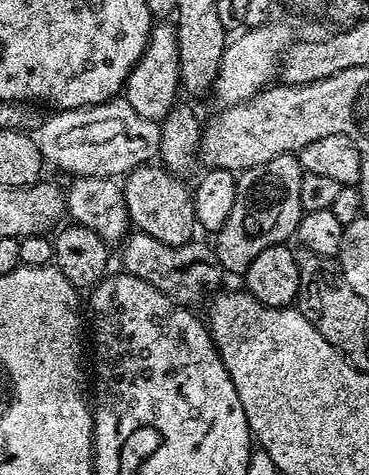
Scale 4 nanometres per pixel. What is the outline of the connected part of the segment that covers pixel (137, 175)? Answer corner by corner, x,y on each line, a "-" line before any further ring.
161,165
140,166
125,176
124,190
131,224
164,245
184,246
193,240
196,235
194,197
191,188
182,183
185,182
179,176

